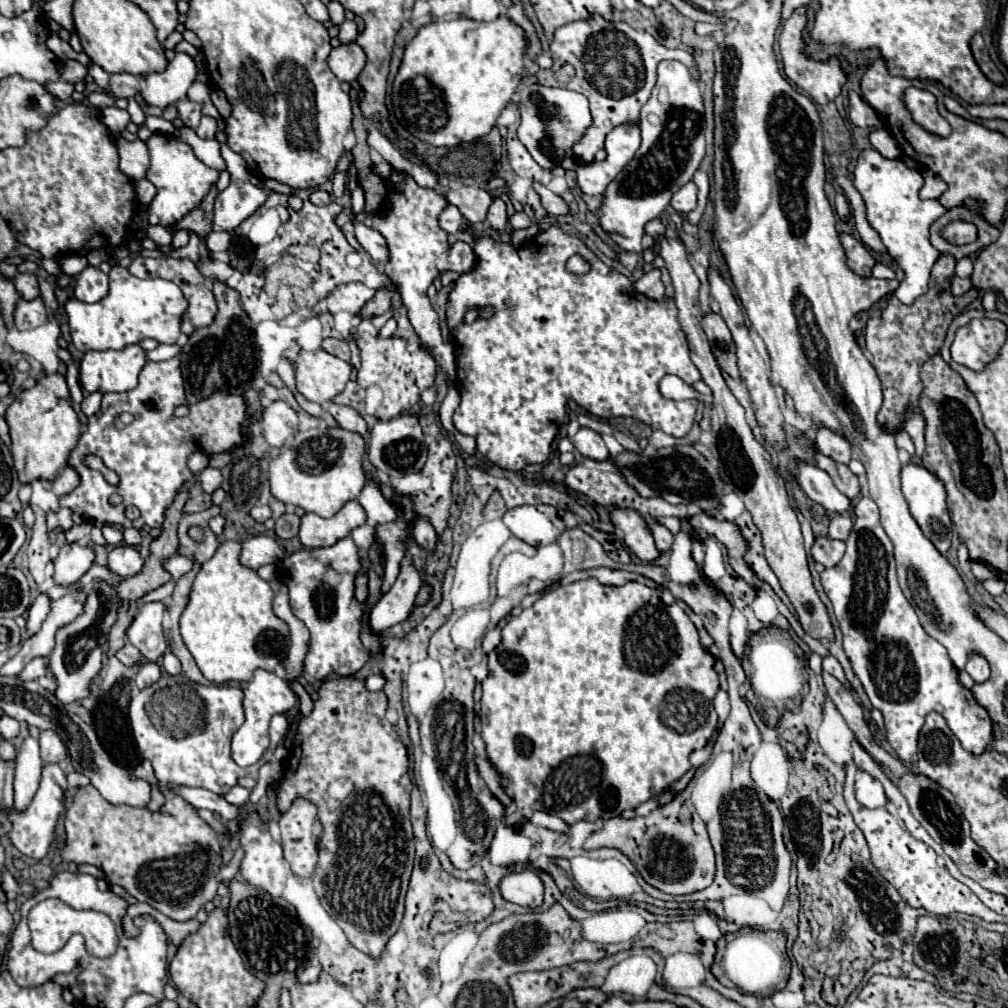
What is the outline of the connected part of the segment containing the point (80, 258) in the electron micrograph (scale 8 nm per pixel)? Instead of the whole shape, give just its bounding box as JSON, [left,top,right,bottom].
[57,255,88,276]

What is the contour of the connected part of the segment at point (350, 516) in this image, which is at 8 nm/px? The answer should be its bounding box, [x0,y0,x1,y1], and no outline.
[300,501,366,547]

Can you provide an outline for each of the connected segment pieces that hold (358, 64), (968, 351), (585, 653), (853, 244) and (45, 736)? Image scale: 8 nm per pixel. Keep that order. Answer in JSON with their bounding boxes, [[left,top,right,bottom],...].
[[328,43,366,83],[952,319,1006,371],[480,577,718,825],[840,233,876,277],[38,729,66,763]]

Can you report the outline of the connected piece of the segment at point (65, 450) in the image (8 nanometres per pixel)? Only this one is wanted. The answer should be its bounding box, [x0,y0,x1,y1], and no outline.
[6,373,80,483]

